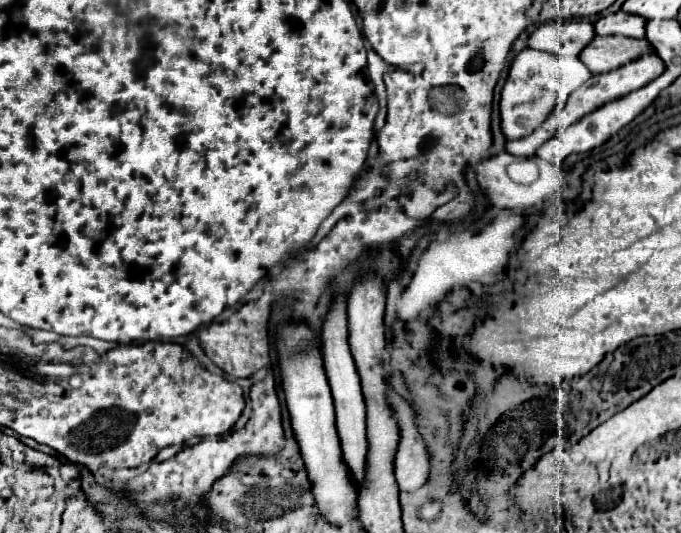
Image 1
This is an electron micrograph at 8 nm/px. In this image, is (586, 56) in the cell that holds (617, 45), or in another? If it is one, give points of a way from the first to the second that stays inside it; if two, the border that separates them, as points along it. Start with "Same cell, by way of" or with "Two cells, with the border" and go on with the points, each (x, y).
Same cell, by way of (607, 47)

